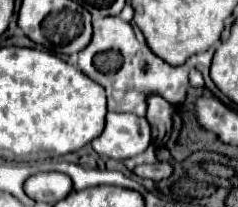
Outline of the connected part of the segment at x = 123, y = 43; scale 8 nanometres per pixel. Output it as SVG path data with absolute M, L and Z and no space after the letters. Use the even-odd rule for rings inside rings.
M120 16L94 20L94 36L92 42L78 54L78 68L94 82L106 88L110 112L130 112L136 116L144 116L148 98L154 94L162 96L170 104L184 104L188 96L188 86L190 86L188 66L166 64L156 54L154 56L150 54L150 58L146 58L146 54L140 52L140 42L136 40L132 24L124 22ZM110 62L120 62L120 64L110 66Z

